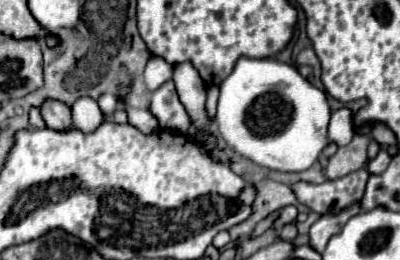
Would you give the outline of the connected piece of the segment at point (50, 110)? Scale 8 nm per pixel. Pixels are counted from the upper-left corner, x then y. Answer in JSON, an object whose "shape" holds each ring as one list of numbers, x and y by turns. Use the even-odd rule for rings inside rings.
{"shape":[[45,101,45,105,41,107,41,115,43,115,47,127,53,131,73,129,71,109,67,105,61,105,59,101]]}

